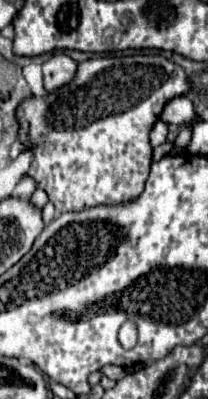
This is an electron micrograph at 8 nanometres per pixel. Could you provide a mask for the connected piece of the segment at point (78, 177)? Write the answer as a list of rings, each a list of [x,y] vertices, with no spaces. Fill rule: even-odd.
[[[162,55],[96,57],[78,63],[78,71],[70,83],[46,93],[46,97],[30,95],[16,109],[16,119],[20,123],[18,139],[24,149],[32,151],[28,175],[36,181],[38,189],[48,193],[58,213],[82,211],[98,205],[120,205],[138,199],[152,163],[148,133],[158,121],[164,105],[172,97],[186,95],[192,89],[186,71]]]

